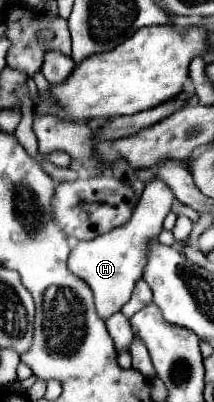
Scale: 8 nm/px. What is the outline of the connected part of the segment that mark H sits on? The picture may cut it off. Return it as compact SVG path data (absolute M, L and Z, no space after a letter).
M154 175L146 183L144 193L134 209L130 223L126 223L114 231L108 231L106 235L98 235L90 241L78 241L78 245L72 249L68 267L76 277L84 279L90 285L90 289L94 293L96 311L102 319L108 319L114 313L118 313L122 309L122 305L130 299L134 283L138 279L142 279L142 275L144 275L150 243L154 243L158 239L158 235L162 231L162 221L170 213L174 201L176 199L174 199L174 193L170 191L170 187L158 175Z

